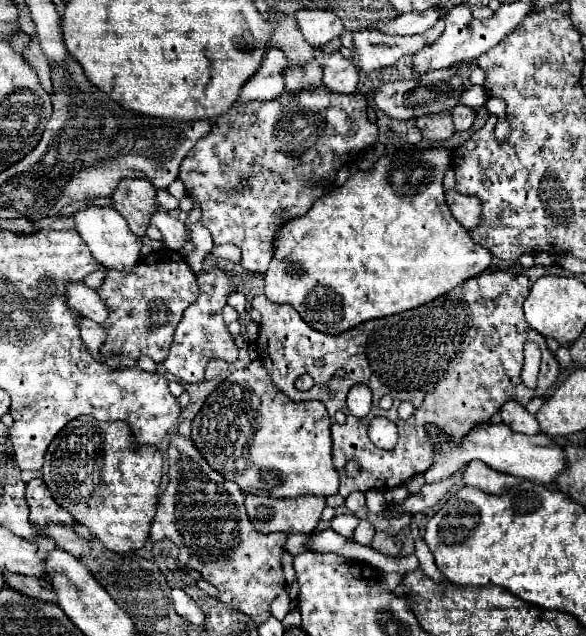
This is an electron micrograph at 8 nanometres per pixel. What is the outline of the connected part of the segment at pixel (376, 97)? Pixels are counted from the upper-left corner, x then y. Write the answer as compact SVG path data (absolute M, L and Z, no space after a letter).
M449 68L447 70L433 70L425 76L421 76L419 80L409 80L409 82L403 80L403 82L383 84L379 88L379 92L373 94L369 104L373 102L389 118L413 120L413 118L419 118L423 114L429 116L429 114L439 114L439 112L445 112L445 110L453 110L459 104L461 94L463 94L465 88L467 86L465 86L463 78L457 72L451 72Z

